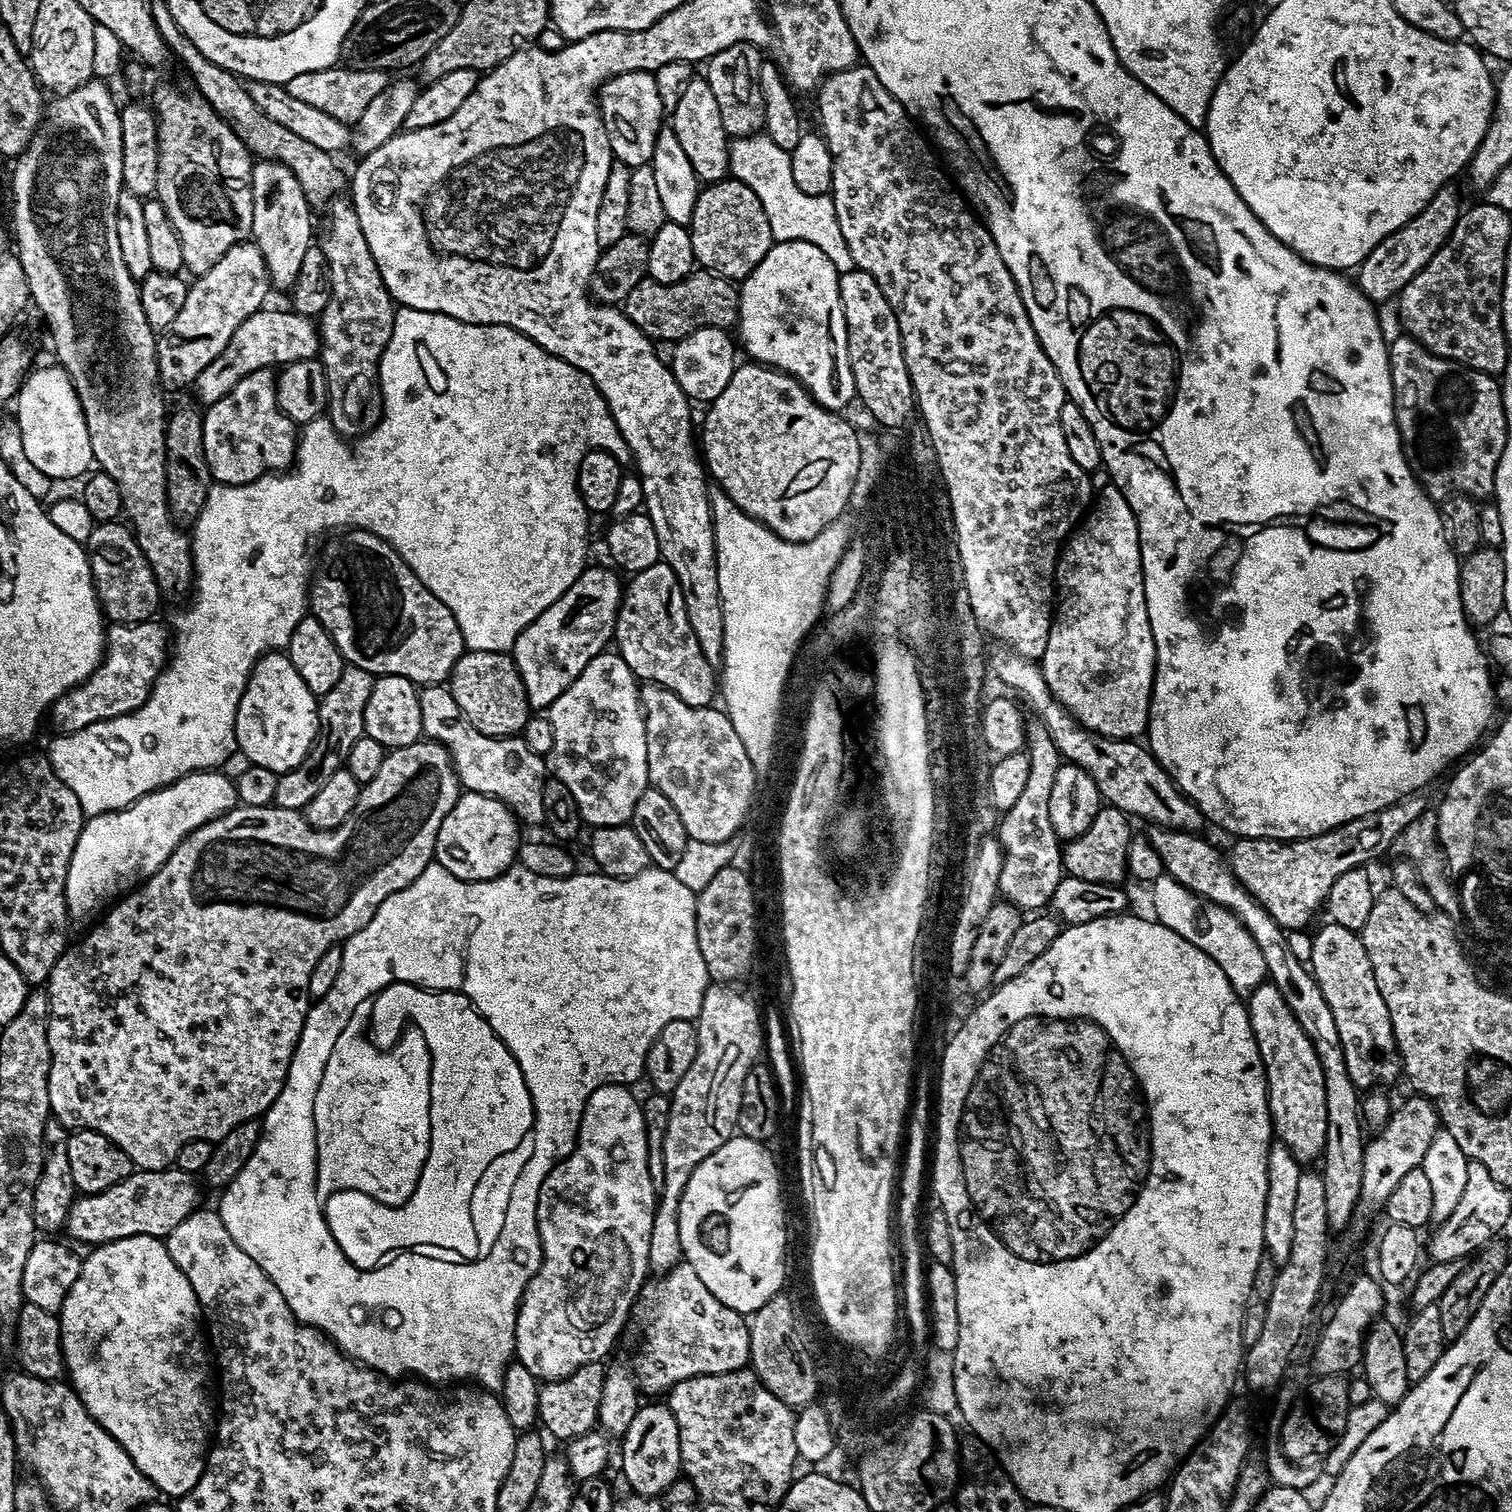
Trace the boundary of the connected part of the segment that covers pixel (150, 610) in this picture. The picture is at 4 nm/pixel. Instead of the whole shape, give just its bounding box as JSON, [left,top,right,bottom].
[86,520,162,624]

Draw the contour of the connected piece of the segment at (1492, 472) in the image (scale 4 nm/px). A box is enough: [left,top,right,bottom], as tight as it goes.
[1388,334,1510,502]

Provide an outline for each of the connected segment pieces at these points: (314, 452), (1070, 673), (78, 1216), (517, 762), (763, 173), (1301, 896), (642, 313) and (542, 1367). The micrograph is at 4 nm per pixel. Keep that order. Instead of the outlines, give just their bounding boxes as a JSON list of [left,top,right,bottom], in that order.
[[46,307,632,817],[1038,482,1156,740],[66,1166,201,1246],[419,684,546,825],[728,134,854,272],[1226,794,1430,930],[622,270,740,342],[515,1084,658,1382]]

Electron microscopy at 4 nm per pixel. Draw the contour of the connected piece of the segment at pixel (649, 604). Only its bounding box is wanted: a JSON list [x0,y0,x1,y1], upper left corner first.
[615,562,718,708]

